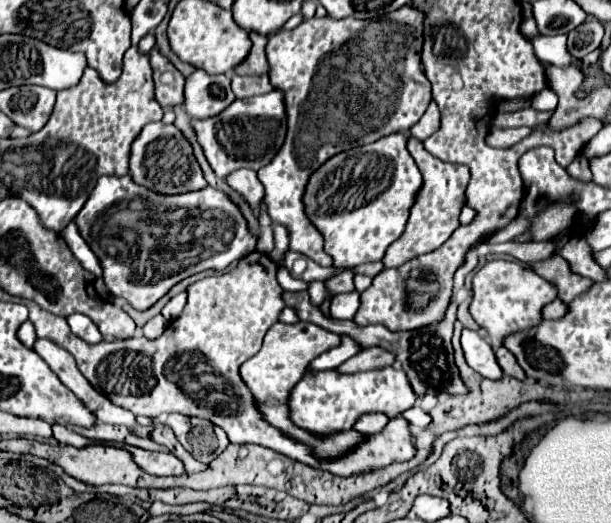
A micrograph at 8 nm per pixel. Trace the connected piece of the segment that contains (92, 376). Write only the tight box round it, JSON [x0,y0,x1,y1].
[27,250,413,476]

